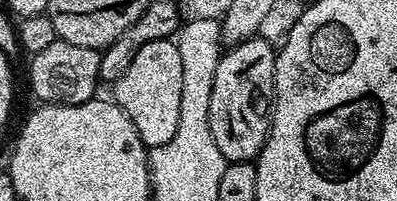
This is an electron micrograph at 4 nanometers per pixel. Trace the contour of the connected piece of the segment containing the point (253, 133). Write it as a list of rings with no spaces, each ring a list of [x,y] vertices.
[[[255,36],[233,43],[216,64],[209,119],[212,137],[227,163],[254,162],[266,143],[272,121],[275,57],[276,46]]]

